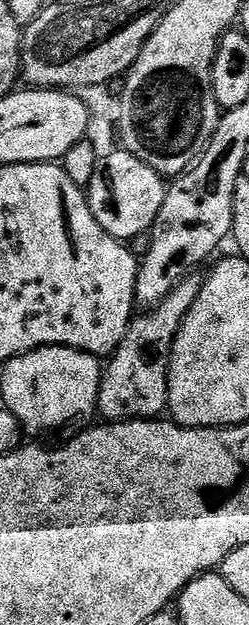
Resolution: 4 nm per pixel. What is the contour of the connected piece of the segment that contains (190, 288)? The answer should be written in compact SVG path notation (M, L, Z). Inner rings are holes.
M196 274L186 277L155 308L140 314L144 316L137 315L126 330L126 338L122 338L118 350L107 357L100 378L98 405L99 415L105 421L146 420L159 417L167 409L168 362L176 332L200 293L202 280L198 277Z

